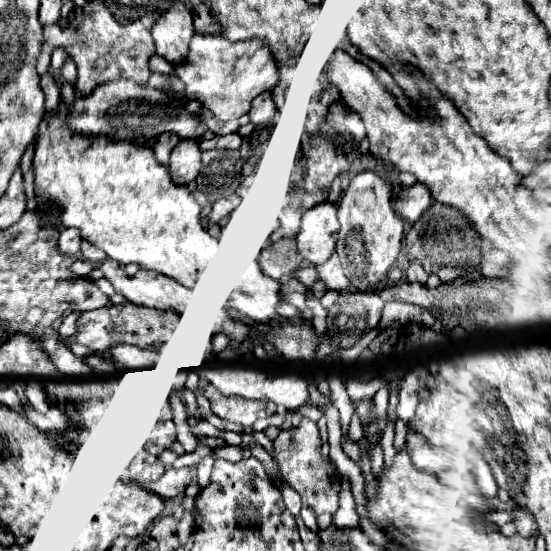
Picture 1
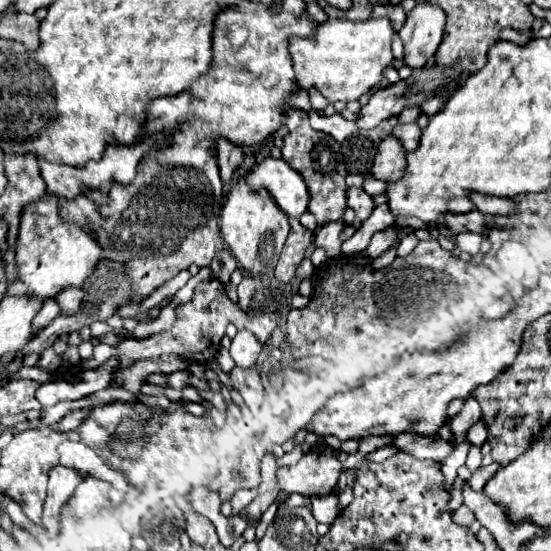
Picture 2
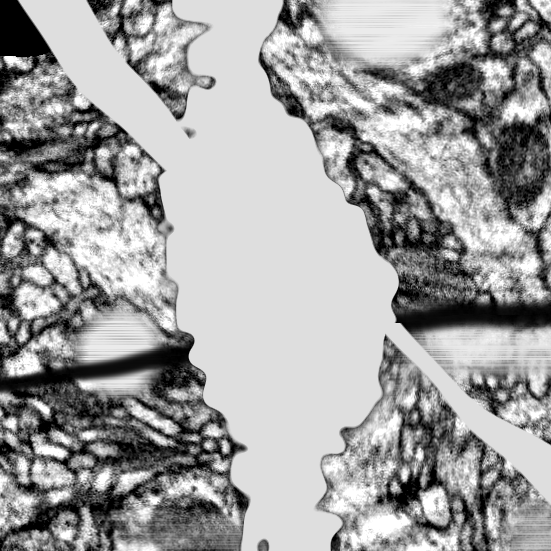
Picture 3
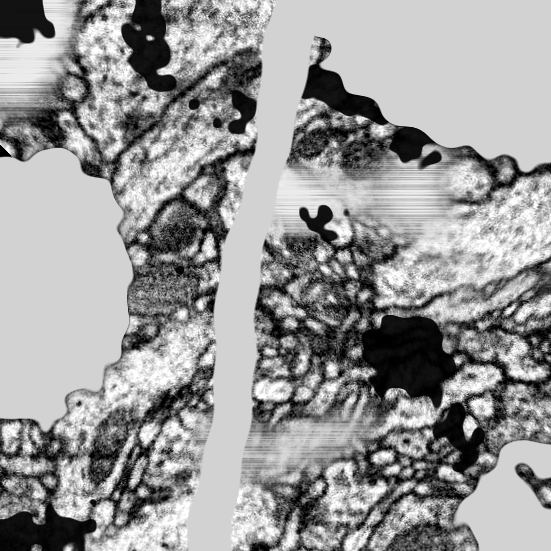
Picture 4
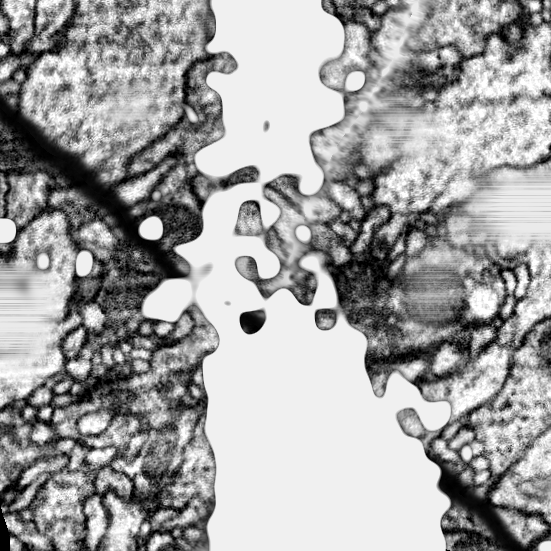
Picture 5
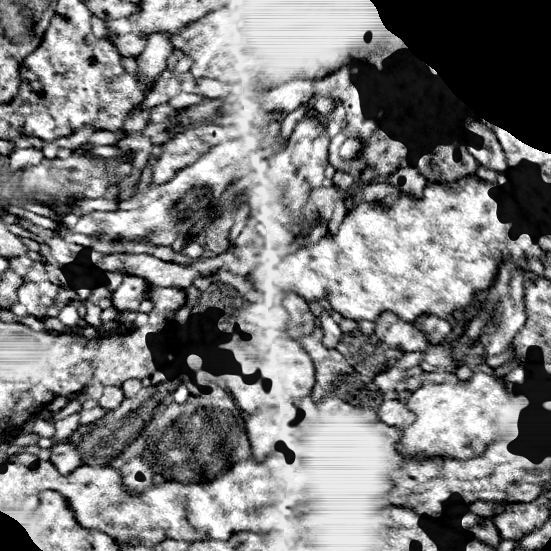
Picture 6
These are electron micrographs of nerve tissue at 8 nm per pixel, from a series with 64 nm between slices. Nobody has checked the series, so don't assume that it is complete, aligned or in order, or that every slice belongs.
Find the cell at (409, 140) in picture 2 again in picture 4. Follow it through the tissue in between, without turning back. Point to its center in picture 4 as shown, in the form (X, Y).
(505, 164)

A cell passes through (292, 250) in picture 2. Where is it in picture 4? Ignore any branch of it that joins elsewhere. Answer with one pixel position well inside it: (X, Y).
(324, 249)

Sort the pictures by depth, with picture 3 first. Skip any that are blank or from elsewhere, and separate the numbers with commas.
3, 4, 1, 6, 5, 2

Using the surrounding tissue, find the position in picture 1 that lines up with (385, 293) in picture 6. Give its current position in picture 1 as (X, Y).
(159, 198)

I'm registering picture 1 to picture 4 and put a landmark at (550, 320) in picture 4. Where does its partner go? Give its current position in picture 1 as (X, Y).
(63, 294)

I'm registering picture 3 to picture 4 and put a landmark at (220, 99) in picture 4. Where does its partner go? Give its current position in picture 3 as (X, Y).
(341, 79)

